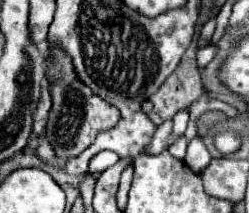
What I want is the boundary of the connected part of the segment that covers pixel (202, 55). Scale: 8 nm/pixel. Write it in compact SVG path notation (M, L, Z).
M215 45L206 46L201 48L196 53L196 65L199 68L206 67L209 62L214 58L217 48Z

